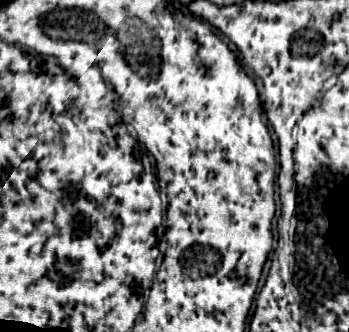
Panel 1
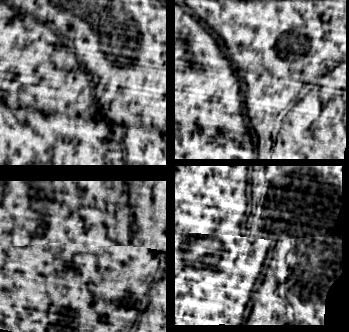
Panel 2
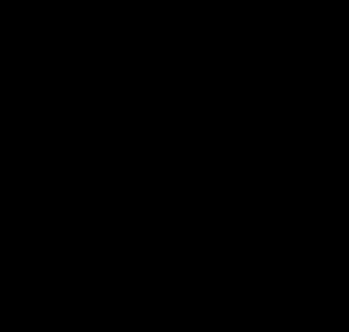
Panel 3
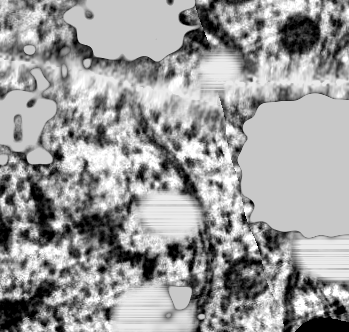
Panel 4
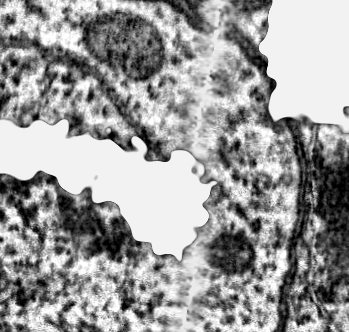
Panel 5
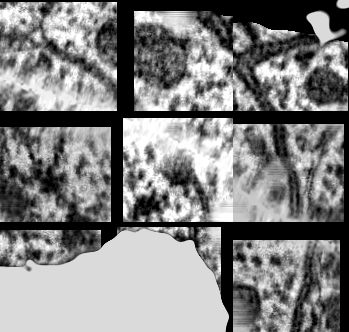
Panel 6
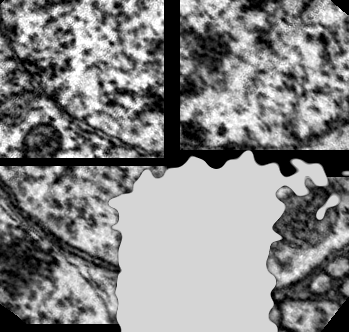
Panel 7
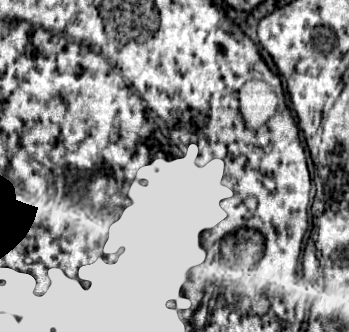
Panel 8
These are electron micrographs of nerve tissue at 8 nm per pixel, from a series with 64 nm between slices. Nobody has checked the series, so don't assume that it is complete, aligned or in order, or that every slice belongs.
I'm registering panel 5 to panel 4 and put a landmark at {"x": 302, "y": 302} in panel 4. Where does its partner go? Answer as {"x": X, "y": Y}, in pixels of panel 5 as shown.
{"x": 296, "y": 305}

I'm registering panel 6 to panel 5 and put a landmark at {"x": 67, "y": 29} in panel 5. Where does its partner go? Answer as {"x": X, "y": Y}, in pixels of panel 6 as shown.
{"x": 77, "y": 30}

